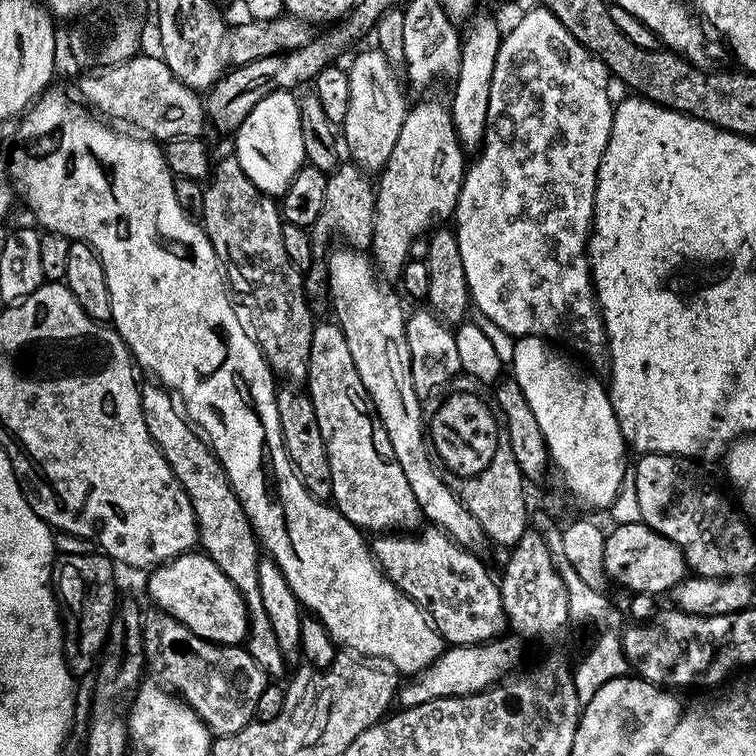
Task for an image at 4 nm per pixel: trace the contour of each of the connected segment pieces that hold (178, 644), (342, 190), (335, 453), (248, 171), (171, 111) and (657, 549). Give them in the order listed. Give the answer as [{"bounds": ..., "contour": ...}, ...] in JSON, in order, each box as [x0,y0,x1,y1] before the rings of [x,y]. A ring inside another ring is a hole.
[{"bounds":[143,611,266,737],"contour":[[[151,611],[143,613],[144,659],[150,676],[152,672],[151,679],[179,696],[185,704],[189,704],[198,714],[198,718],[202,718],[202,722],[212,731],[213,737],[229,736],[253,723],[258,697],[262,695],[266,677],[264,671],[258,666],[258,662],[250,658],[247,647],[212,644],[209,640],[204,640],[198,634],[191,632],[182,622],[175,620],[169,612]]]},{"bounds":[310,162,376,257],"contour":[[[354,162],[341,163],[340,167],[328,173],[326,202],[322,206],[322,214],[318,214],[318,218],[310,229],[313,257],[323,257],[326,249],[333,243],[331,240],[335,236],[341,236],[344,239],[341,241],[346,242],[349,248],[371,249],[372,239],[374,238],[375,213],[376,184],[373,177]]]},{"bounds":[306,322,422,534],"contour":[[[335,322],[317,323],[312,329],[306,391],[314,402],[318,430],[322,430],[330,458],[334,507],[354,527],[372,534],[419,529],[422,517],[414,490],[410,490],[410,482],[406,482],[406,474],[402,474],[402,466],[394,458],[394,446],[386,438],[374,402],[366,386],[362,386],[362,378],[358,378],[358,366],[354,366],[350,346],[346,346],[346,334]]]},{"bounds":[234,91,304,197],"contour":[[[291,91],[275,92],[250,110],[242,126],[234,134],[236,161],[242,166],[246,178],[258,186],[267,196],[283,197],[290,186],[294,174],[304,167],[304,147],[302,146],[302,126],[298,126],[298,100]]]},{"bounds":[79,54,206,142],"contour":[[[137,54],[120,65],[92,70],[82,76],[84,77],[80,80],[81,97],[79,96],[79,99],[93,113],[99,114],[109,121],[121,120],[122,123],[129,124],[132,128],[137,128],[137,130],[132,130],[157,142],[181,140],[182,138],[194,140],[205,135],[203,132],[204,128],[206,132],[206,104],[202,99],[201,93],[197,89],[186,86],[181,82],[170,70],[168,63],[159,55],[144,56],[144,54]]]},{"bounds":[604,524,689,594],"contour":[[[617,524],[604,538],[604,574],[629,593],[651,592],[653,594],[671,593],[674,585],[682,582],[689,571],[682,550],[670,538],[655,532],[647,524]]]}]

